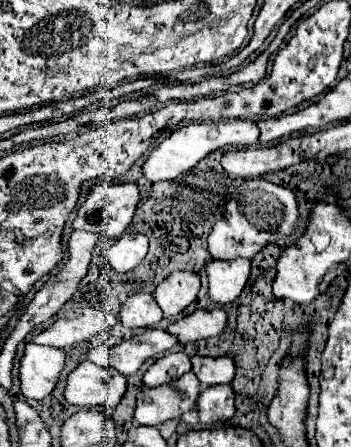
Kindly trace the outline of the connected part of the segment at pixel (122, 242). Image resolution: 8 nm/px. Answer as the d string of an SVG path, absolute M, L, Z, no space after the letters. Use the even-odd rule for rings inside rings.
M124 234L108 250L106 260L116 272L134 270L148 252L148 238L144 234Z

